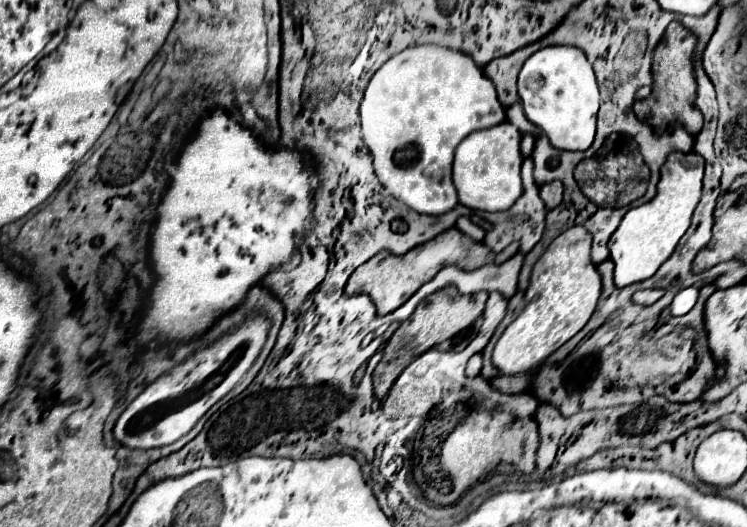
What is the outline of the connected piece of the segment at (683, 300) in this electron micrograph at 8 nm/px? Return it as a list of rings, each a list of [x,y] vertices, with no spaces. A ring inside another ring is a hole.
[[[688,287],[688,289],[682,289],[674,301],[672,301],[672,315],[686,315],[688,311],[692,311],[692,307],[696,305],[700,297],[700,287]]]

